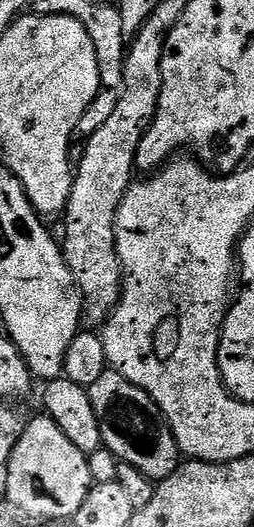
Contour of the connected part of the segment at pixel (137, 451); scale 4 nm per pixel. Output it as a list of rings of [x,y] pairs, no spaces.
[[[107,368],[96,383],[89,386],[92,408],[100,420],[102,445],[115,454],[118,462],[127,462],[144,476],[161,480],[171,474],[180,465],[178,441],[159,411],[154,398],[144,388],[132,384],[123,374],[113,368]]]

